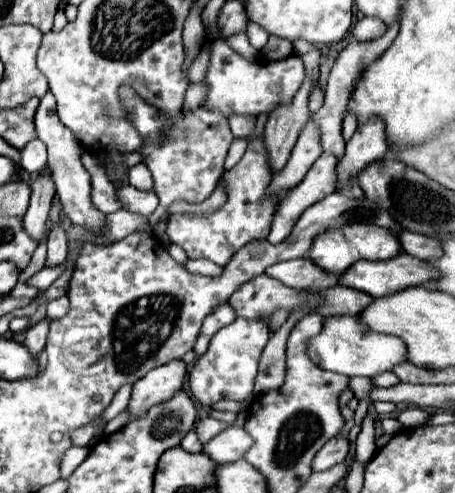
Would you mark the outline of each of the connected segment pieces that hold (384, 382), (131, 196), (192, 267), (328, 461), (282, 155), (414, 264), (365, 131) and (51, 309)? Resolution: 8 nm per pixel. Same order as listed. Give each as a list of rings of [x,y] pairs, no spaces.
[[[380,373],[380,375],[372,377],[372,385],[376,385],[376,387],[394,387],[398,383],[400,383],[400,379],[394,373]]]
[[[131,185],[117,187],[116,195],[123,203],[122,209],[140,215],[152,215],[158,207],[158,197],[154,191],[140,191]]]
[[[198,259],[198,261],[188,261],[184,265],[188,271],[194,271],[194,273],[200,273],[200,275],[208,275],[208,277],[216,277],[222,273],[222,267],[208,261],[208,259]]]
[[[332,437],[324,447],[316,453],[312,461],[312,471],[324,471],[334,467],[336,463],[342,463],[348,455],[348,441],[344,437]]]
[[[306,73],[302,87],[292,97],[292,101],[282,103],[268,117],[268,123],[264,129],[264,143],[270,153],[272,171],[280,171],[286,165],[290,151],[300,137],[300,131],[310,121],[308,99],[310,99],[312,89],[314,89],[314,79],[312,79],[312,75]]]
[[[400,253],[392,259],[386,259],[386,261],[368,261],[368,259],[360,259],[360,263],[348,267],[348,271],[344,271],[340,275],[340,283],[344,287],[352,287],[352,289],[358,289],[358,291],[364,291],[372,297],[384,297],[384,295],[390,295],[390,293],[396,293],[404,287],[412,287],[412,285],[428,285],[428,281],[432,281],[436,277],[436,271],[426,263],[426,261],[420,261],[412,255],[406,255],[406,253]]]
[[[368,119],[362,123],[352,139],[346,143],[346,153],[336,165],[338,185],[344,187],[350,179],[356,179],[356,175],[372,161],[384,159],[388,153],[388,137],[384,131],[382,119]]]
[[[64,295],[64,297],[60,297],[60,299],[54,299],[54,301],[50,301],[50,303],[48,303],[46,317],[48,317],[50,321],[62,319],[62,317],[66,315],[68,307],[70,307],[70,301],[68,301],[68,297],[66,297],[66,295]]]

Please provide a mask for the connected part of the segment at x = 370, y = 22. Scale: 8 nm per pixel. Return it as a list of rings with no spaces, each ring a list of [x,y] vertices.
[[[364,17],[360,19],[354,27],[352,27],[352,37],[360,43],[366,43],[366,41],[372,41],[372,39],[378,39],[380,35],[384,35],[388,27],[380,21],[380,19],[374,19],[374,17]]]

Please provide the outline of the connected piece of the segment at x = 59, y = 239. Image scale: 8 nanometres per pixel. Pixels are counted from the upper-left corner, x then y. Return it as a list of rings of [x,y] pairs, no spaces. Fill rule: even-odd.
[[[54,227],[50,231],[50,235],[48,235],[48,259],[46,259],[46,267],[62,265],[66,261],[66,253],[68,253],[66,231],[62,227]]]

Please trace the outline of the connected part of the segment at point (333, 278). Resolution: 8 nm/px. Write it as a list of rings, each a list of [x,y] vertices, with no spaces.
[[[294,259],[294,261],[284,261],[268,267],[266,275],[282,281],[286,287],[292,289],[328,289],[334,287],[338,281],[338,275],[328,275],[320,267],[316,267],[310,259]]]

